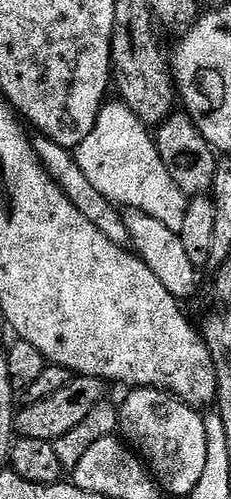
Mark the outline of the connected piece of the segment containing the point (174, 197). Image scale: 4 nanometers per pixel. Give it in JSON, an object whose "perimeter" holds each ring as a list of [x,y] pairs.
{"perimeter":[[[107,102],[102,105],[90,134],[91,141],[102,140],[98,144],[98,169],[92,172],[94,185],[112,203],[123,209],[140,210],[156,218],[156,222],[164,222],[168,230],[181,233],[188,197],[176,182],[172,182],[172,174],[168,174],[158,153],[155,137],[146,132],[149,132],[147,125],[139,116],[132,114],[127,104]]]}

